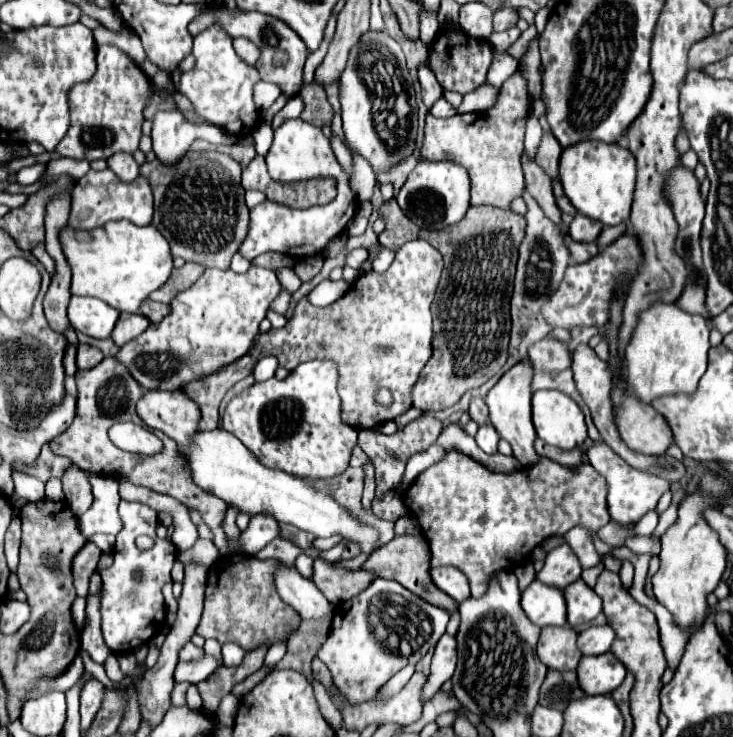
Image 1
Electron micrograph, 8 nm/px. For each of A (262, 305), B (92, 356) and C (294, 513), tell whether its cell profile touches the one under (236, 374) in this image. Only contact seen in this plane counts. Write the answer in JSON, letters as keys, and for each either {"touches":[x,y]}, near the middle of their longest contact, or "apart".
{"A":{"touches":[219,370]},"B":"apart","C":{"touches":[208,430]}}

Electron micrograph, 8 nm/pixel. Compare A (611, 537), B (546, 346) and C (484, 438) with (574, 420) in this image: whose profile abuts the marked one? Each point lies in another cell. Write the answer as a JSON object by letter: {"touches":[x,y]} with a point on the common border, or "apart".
{"A":"apart","B":"apart","C":"apart"}

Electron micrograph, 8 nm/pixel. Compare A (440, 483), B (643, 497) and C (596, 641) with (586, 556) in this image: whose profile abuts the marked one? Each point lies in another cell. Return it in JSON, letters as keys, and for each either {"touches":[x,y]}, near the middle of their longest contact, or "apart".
{"A":{"touches":[581,527]},"B":"apart","C":"apart"}

